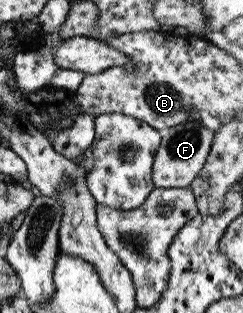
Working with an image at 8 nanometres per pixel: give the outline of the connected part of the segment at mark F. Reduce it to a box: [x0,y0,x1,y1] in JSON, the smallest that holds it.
[152,119,218,188]

